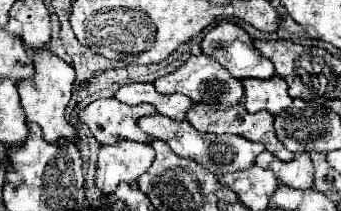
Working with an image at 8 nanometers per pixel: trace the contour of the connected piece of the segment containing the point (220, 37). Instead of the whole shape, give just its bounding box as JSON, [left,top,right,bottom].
[201,21,275,79]

